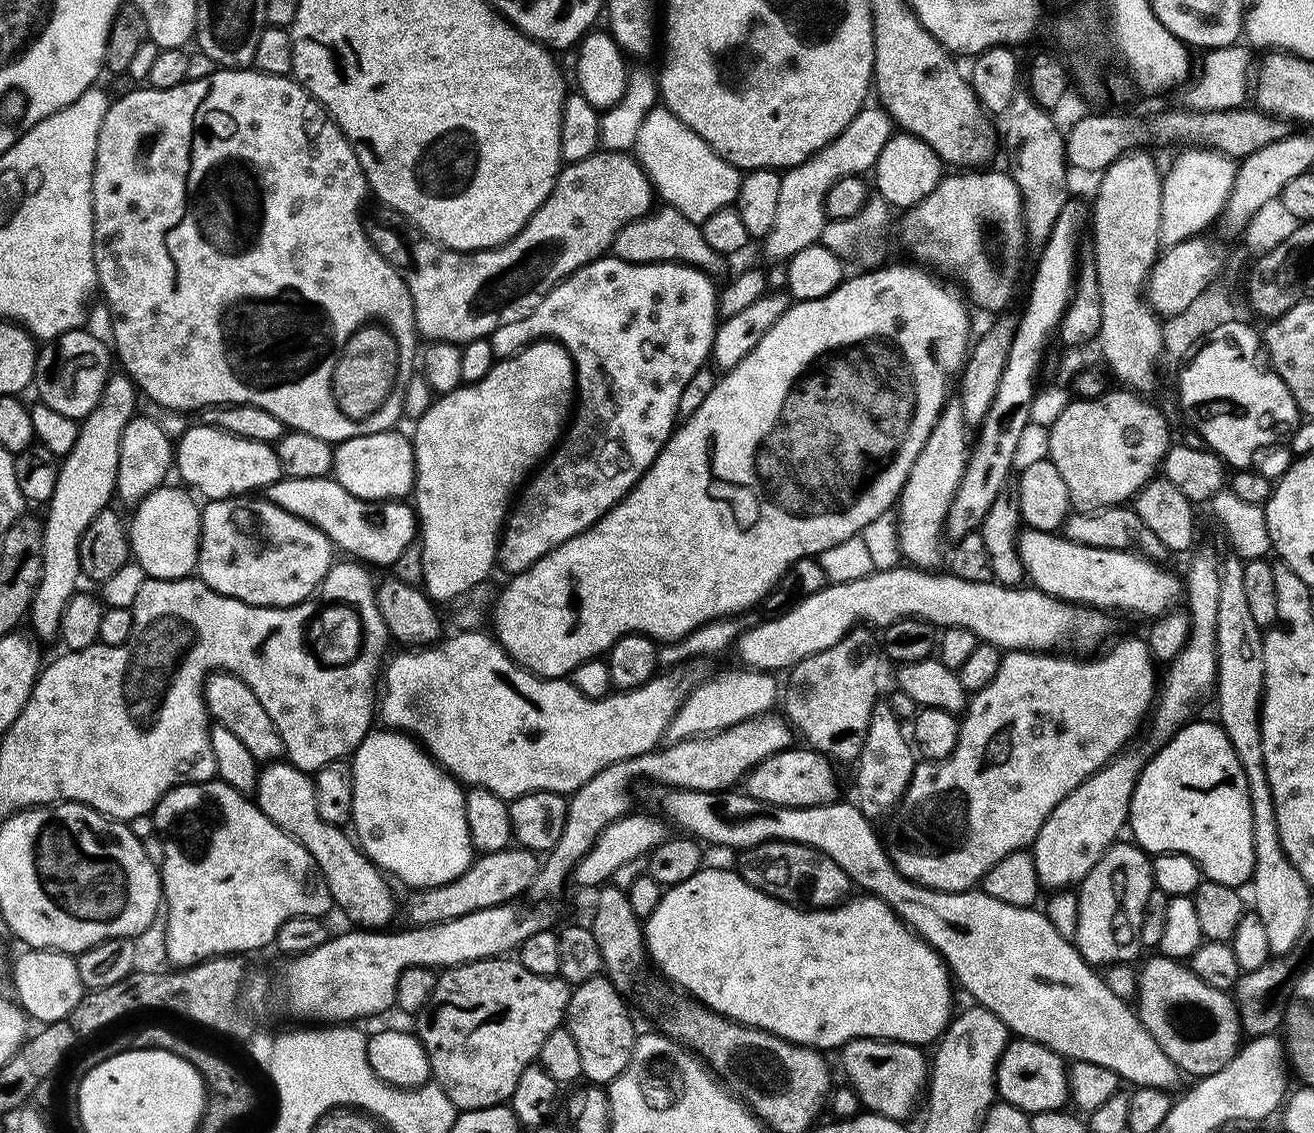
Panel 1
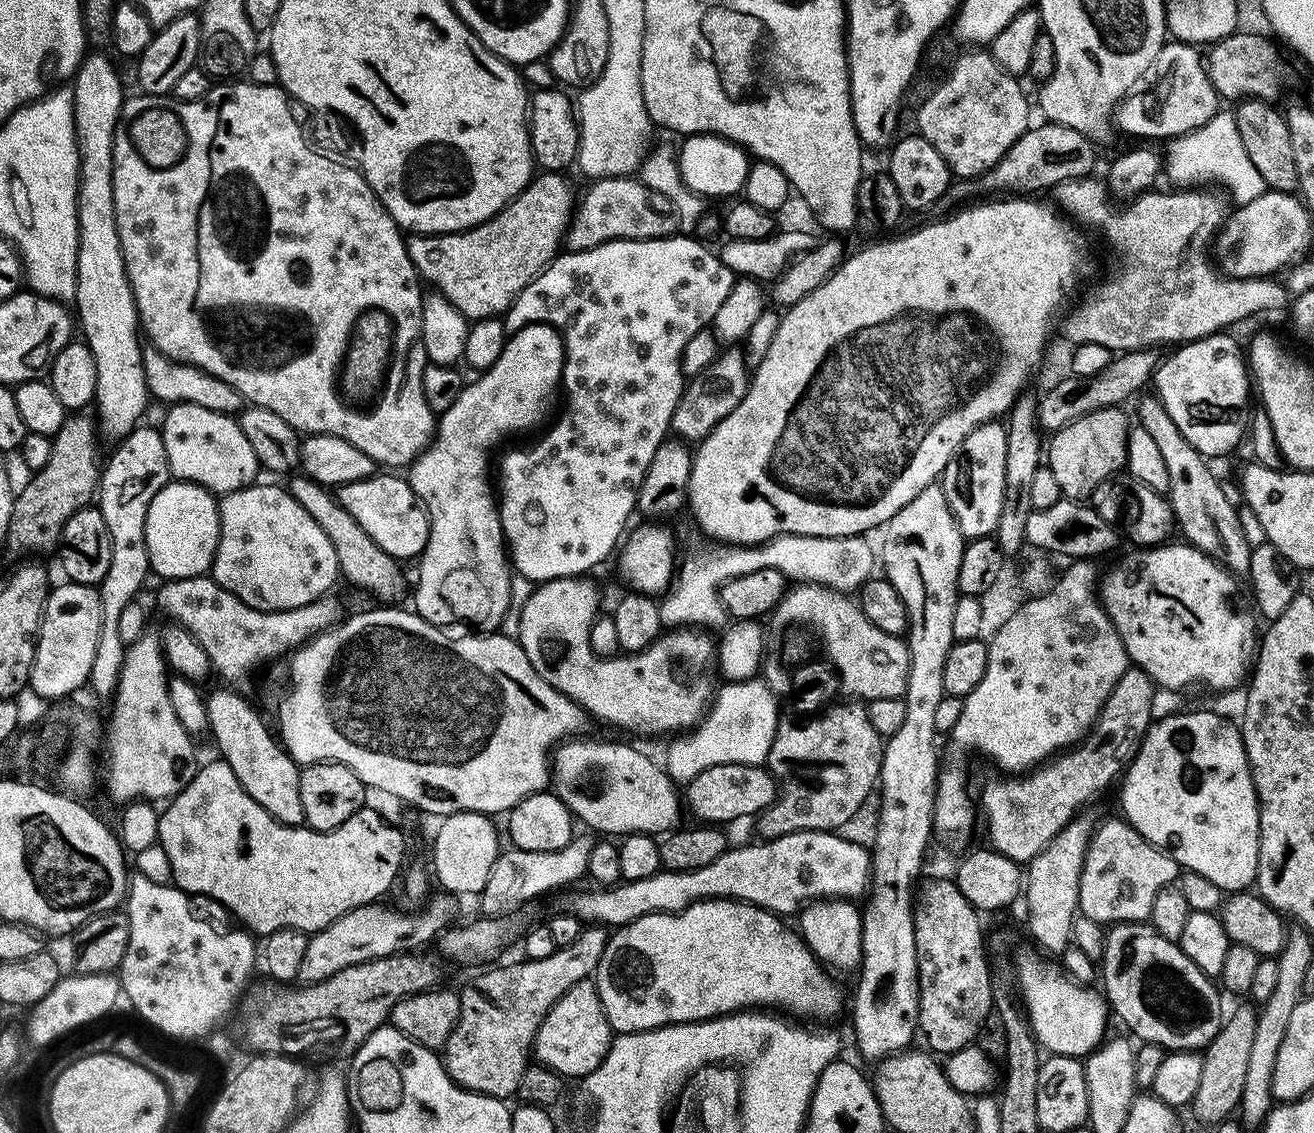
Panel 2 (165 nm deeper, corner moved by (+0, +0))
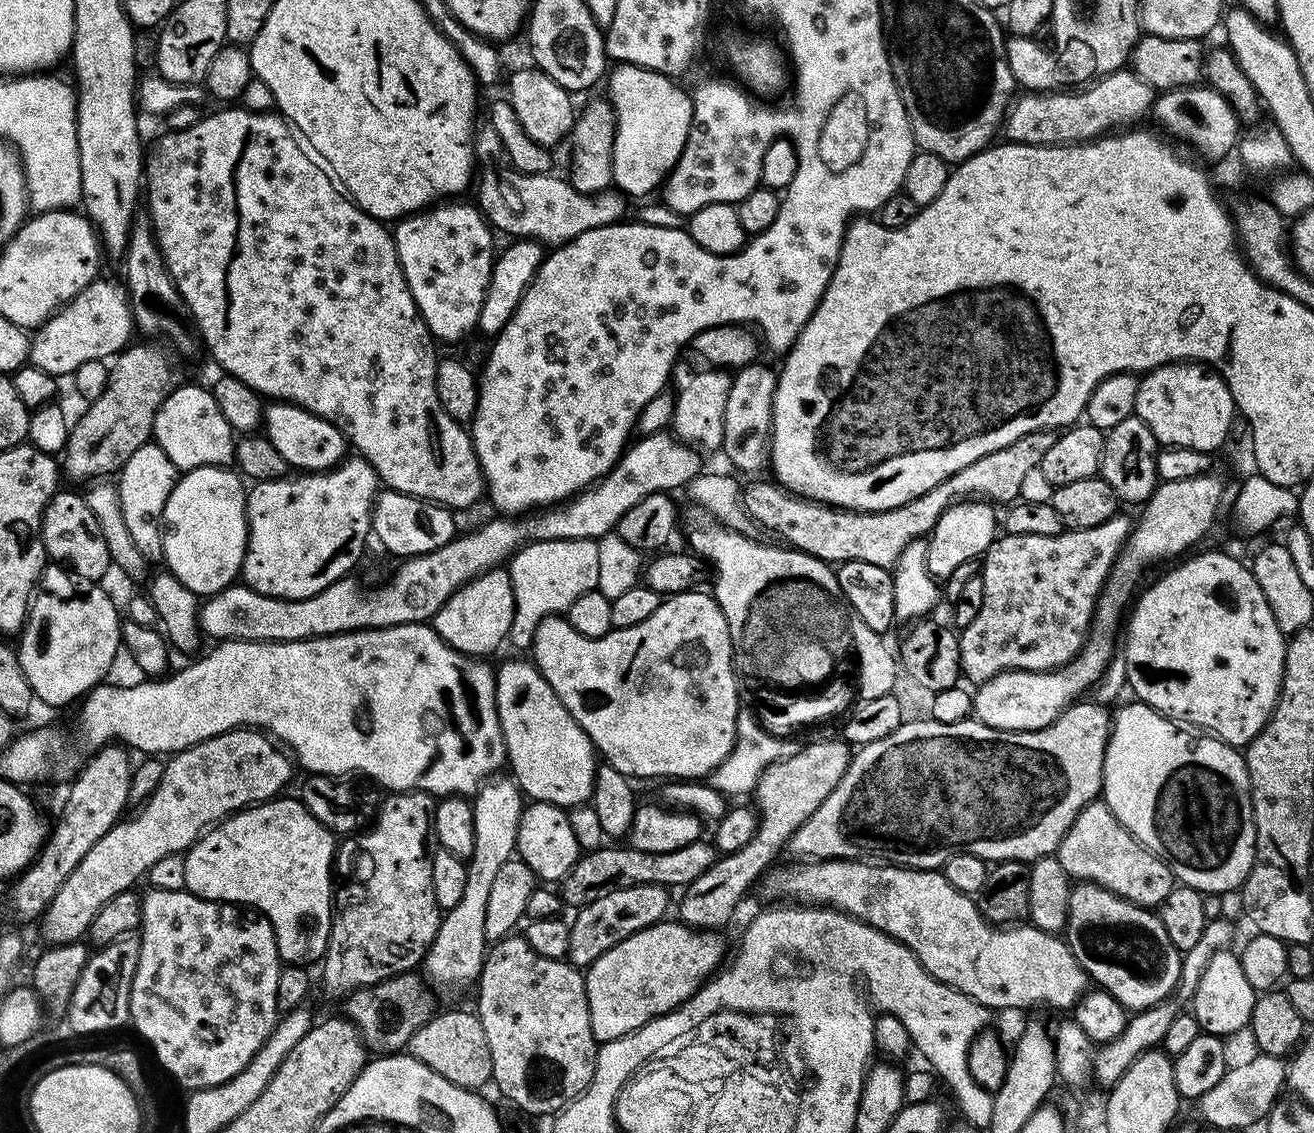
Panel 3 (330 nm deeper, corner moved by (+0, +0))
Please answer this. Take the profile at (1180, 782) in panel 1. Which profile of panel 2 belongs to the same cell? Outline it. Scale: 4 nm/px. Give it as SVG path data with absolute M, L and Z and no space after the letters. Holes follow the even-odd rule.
M1184 712L1181 716L1168 716L1165 720L1157 719L1148 729L1135 756L1132 757L1123 773L1124 785L1120 788L1120 804L1124 807L1123 819L1142 834L1151 844L1176 859L1181 869L1202 874L1202 878L1210 878L1221 893L1231 894L1251 889L1256 882L1258 870L1258 850L1260 849L1260 804L1256 800L1256 791L1252 781L1252 767L1248 765L1248 755L1240 737L1239 727L1228 720L1223 720L1216 712Z

